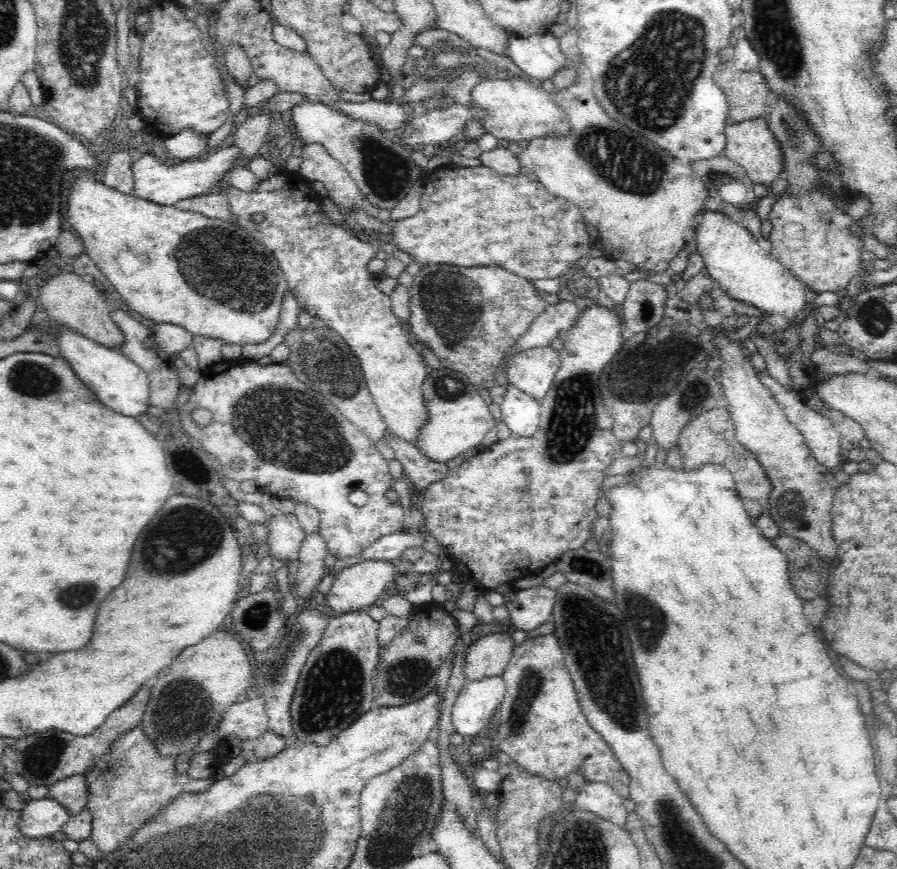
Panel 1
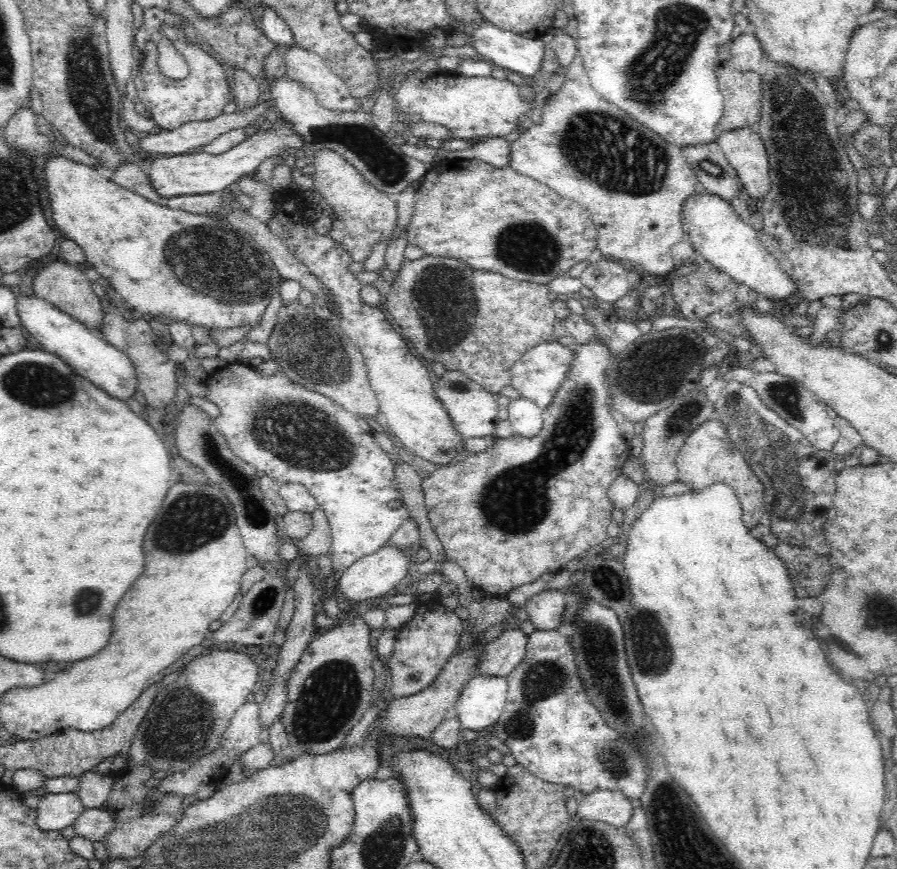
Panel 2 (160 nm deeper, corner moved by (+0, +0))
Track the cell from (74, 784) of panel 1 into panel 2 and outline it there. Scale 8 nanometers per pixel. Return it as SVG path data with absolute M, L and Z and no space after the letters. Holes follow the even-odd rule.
M86 772L80 778L80 784L75 792L85 809L101 808L110 796L116 776L102 776L94 772Z

